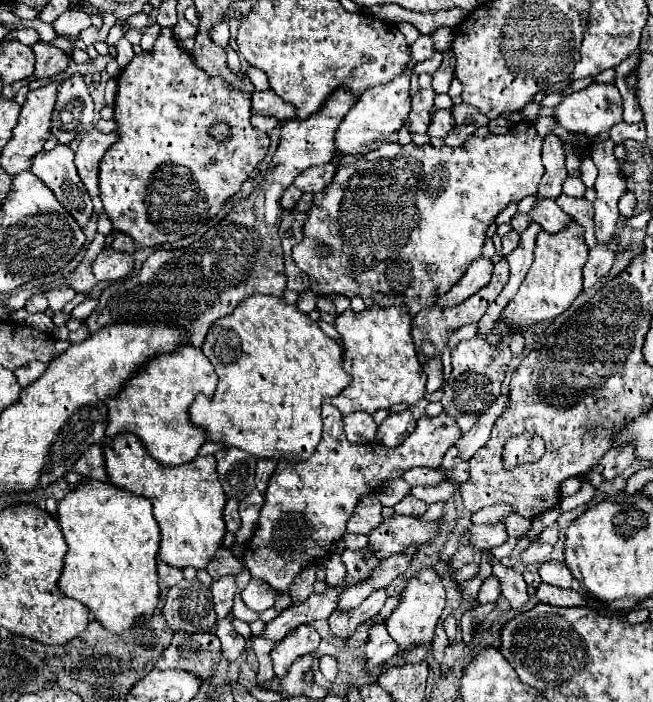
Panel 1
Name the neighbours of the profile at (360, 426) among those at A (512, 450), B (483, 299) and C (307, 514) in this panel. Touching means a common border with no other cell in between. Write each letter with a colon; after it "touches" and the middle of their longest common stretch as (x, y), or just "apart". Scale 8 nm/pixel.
A: apart
B: apart
C: touches (346, 436)

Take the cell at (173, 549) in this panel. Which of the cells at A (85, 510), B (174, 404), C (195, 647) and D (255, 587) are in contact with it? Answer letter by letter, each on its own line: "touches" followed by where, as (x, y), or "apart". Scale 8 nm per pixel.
A: touches (152, 510)
B: touches (148, 450)
C: apart
D: apart

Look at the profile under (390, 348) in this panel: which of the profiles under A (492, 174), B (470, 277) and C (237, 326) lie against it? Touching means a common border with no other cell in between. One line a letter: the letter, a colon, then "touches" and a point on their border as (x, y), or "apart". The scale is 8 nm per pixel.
A: touches (390, 306)
B: apart
C: touches (345, 369)

